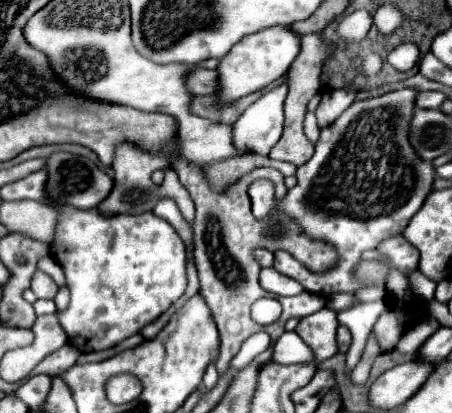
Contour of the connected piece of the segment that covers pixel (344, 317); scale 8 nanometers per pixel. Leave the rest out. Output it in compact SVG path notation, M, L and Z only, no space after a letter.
M378 300L378 302L356 304L354 308L348 308L344 312L338 312L338 322L342 326L348 326L350 332L352 332L352 346L350 346L348 354L345 354L346 371L348 374L358 364L360 354L362 354L362 348L364 348L368 336L370 336L370 330L374 326L374 322L388 308L390 308L388 304L384 304L384 302Z

